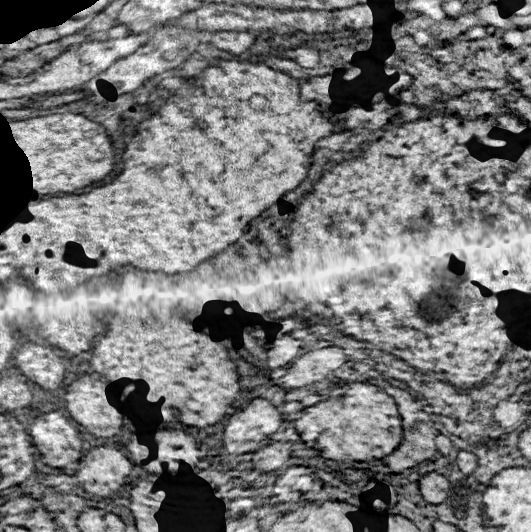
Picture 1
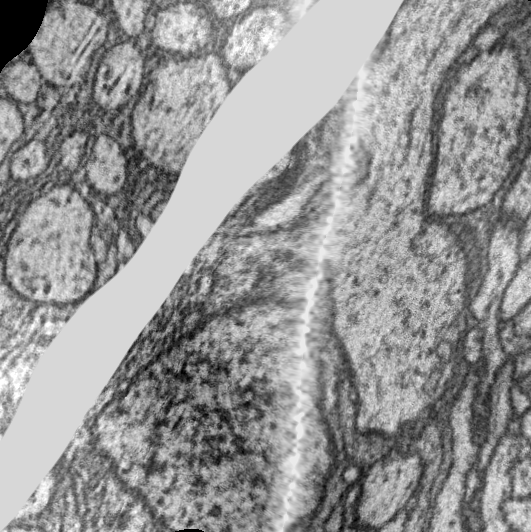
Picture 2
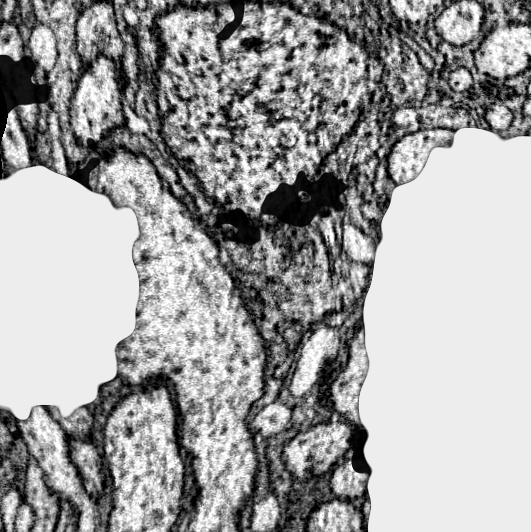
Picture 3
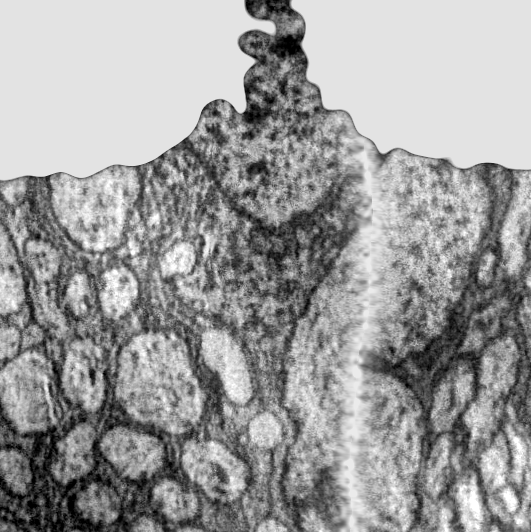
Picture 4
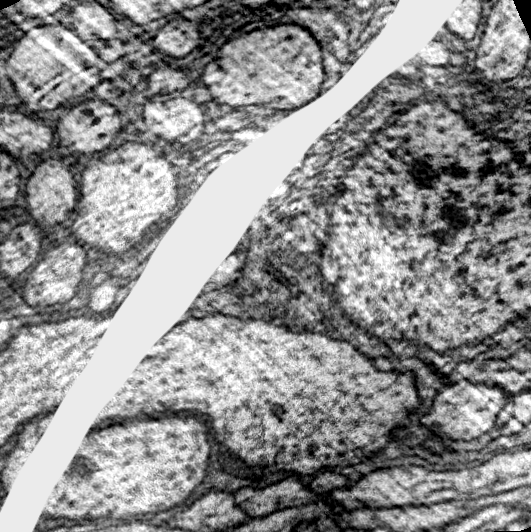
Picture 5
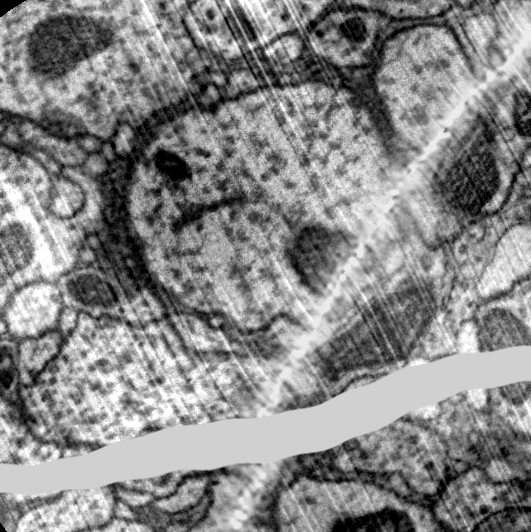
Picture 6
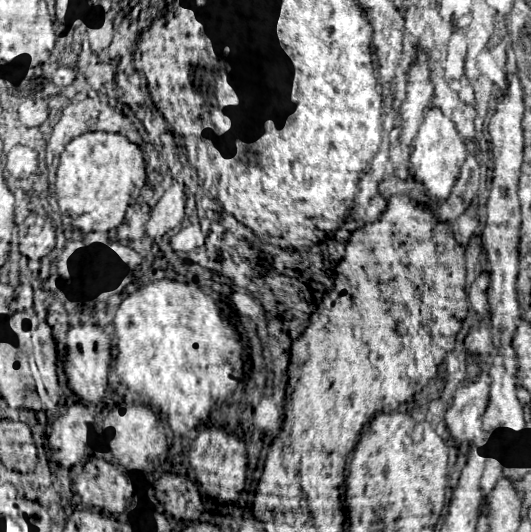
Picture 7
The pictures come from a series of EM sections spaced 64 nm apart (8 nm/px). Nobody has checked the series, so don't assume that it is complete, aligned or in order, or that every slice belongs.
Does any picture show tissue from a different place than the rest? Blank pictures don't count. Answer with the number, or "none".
6

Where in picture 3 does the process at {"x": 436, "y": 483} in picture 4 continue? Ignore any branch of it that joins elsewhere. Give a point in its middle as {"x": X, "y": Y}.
{"x": 83, "y": 455}

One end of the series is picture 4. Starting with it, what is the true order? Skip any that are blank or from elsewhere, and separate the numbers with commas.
4, 3, 2, 5, 7, 1

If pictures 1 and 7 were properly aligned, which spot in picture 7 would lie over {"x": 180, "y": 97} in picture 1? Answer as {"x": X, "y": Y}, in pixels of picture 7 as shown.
{"x": 440, "y": 352}

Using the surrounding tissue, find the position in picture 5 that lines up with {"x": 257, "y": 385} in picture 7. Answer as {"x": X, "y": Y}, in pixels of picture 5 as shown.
{"x": 121, "y": 272}

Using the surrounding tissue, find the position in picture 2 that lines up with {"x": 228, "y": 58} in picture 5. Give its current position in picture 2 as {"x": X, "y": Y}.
{"x": 44, "y": 206}

